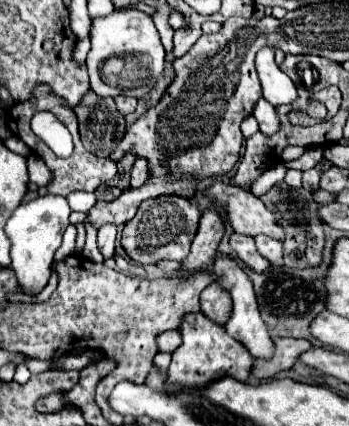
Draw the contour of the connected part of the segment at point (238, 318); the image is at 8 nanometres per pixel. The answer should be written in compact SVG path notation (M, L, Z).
M217 253L215 257L215 263L213 263L213 273L217 277L215 283L219 283L233 299L233 309L231 309L231 315L229 315L229 321L225 325L227 333L237 339L237 341L243 341L243 345L251 351L253 357L271 357L273 353L273 339L261 319L261 313L259 313L259 307L257 307L257 299L255 299L255 291L253 291L253 283L251 279L247 277L247 273L239 267L239 263L231 257L231 255L223 255L223 253Z

